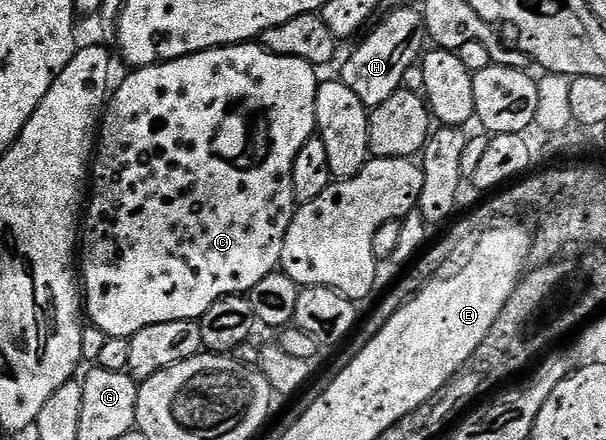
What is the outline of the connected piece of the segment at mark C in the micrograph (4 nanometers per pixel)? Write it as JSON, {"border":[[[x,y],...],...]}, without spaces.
{"border":[[[241,44],[239,46],[219,46],[216,50],[203,50],[178,60],[159,62],[156,66],[141,66],[133,69],[120,82],[120,87],[111,91],[98,126],[98,149],[94,154],[94,161],[90,166],[90,197],[86,202],[86,213],[82,218],[82,294],[86,299],[86,314],[89,314],[91,325],[102,328],[110,338],[132,338],[142,328],[150,328],[150,324],[162,324],[170,320],[199,320],[212,304],[232,295],[247,295],[249,290],[258,284],[258,280],[266,280],[279,267],[280,257],[284,251],[286,232],[292,223],[292,216],[298,209],[298,203],[292,191],[292,165],[294,156],[298,156],[298,148],[306,144],[308,138],[317,133],[316,128],[316,87],[318,85],[317,67],[310,65],[306,60],[278,56],[265,50],[259,44]]]}

